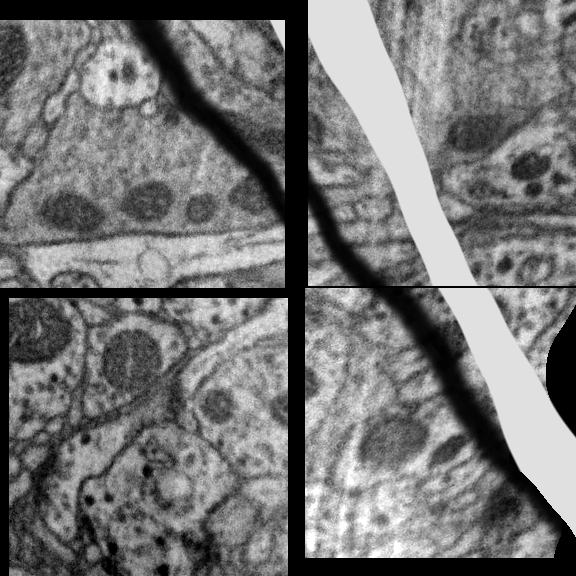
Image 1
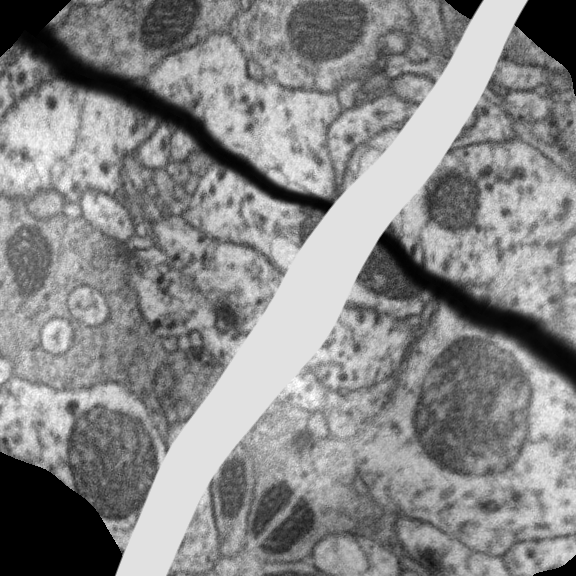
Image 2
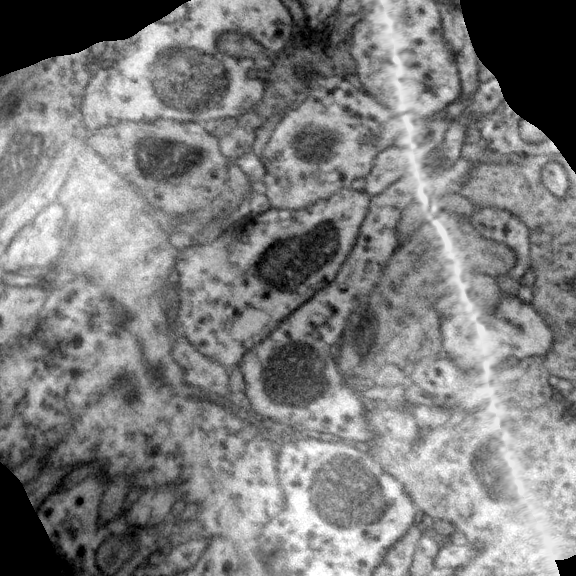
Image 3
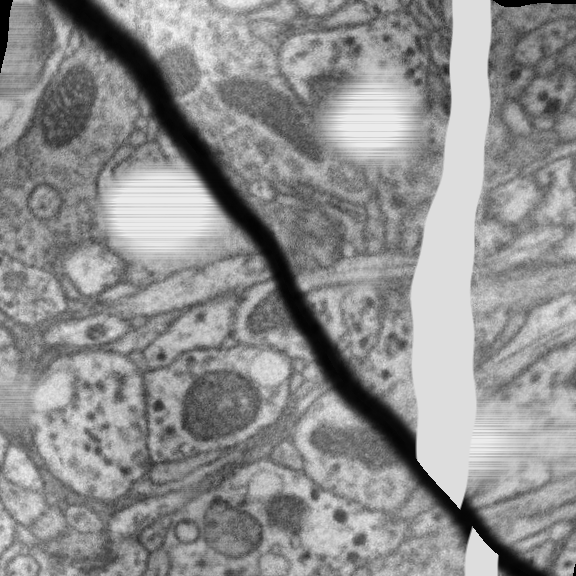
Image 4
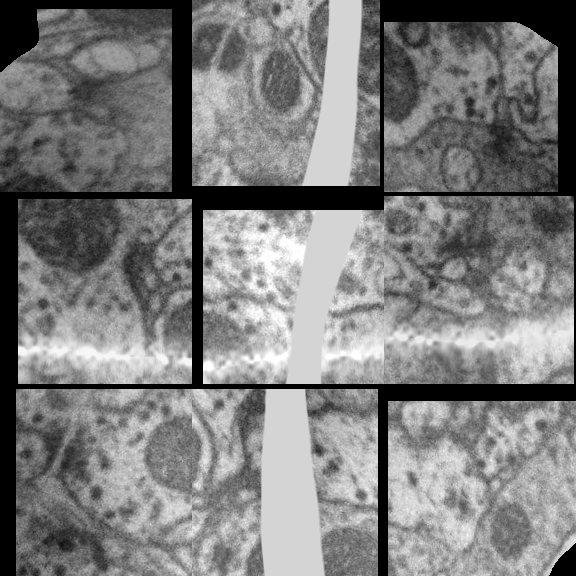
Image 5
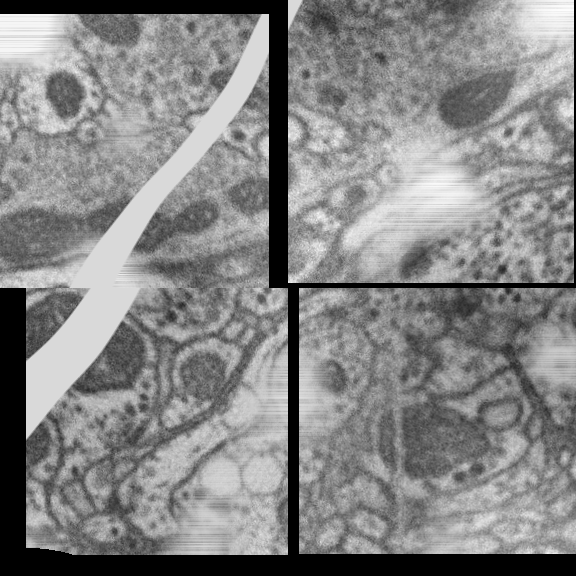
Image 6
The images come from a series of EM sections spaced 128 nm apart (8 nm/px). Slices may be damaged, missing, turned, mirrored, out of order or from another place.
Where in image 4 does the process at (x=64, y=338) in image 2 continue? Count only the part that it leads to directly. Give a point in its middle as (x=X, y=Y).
(x=205, y=402)

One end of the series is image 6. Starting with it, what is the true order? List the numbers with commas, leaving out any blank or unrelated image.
6, 1, 4, 3, 5, 2

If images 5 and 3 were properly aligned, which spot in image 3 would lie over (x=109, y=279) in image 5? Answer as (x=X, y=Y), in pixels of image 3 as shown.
(x=183, y=400)

